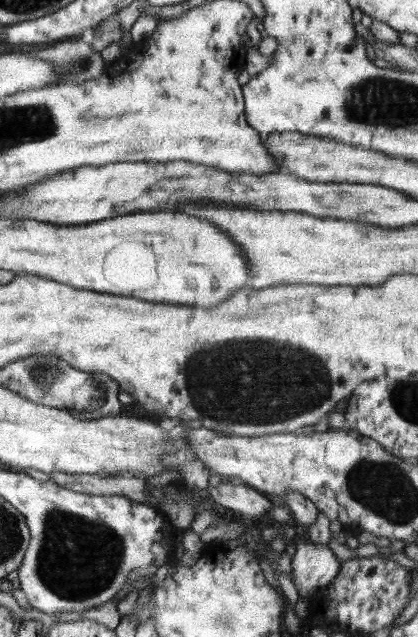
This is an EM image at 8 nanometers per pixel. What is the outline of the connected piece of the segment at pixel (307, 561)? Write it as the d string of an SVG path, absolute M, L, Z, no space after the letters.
M299 545L292 556L291 579L303 598L309 597L317 588L329 585L339 573L341 562L327 546Z

